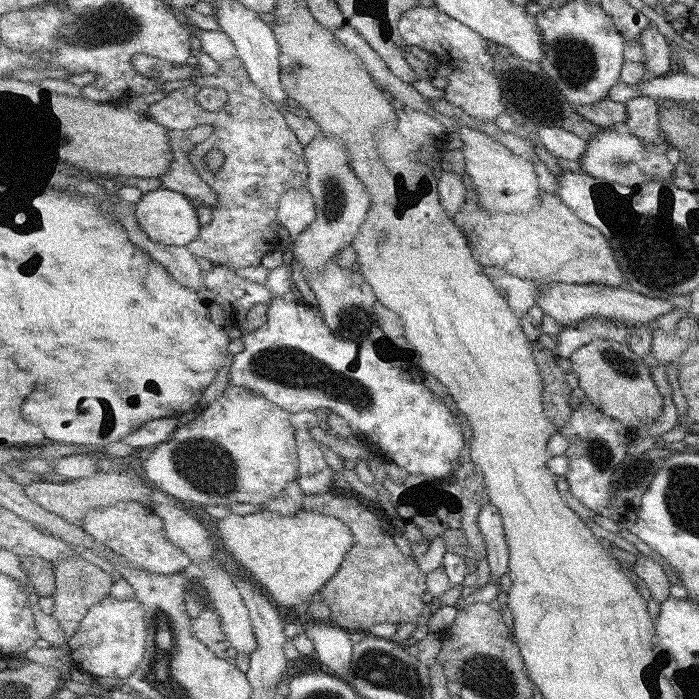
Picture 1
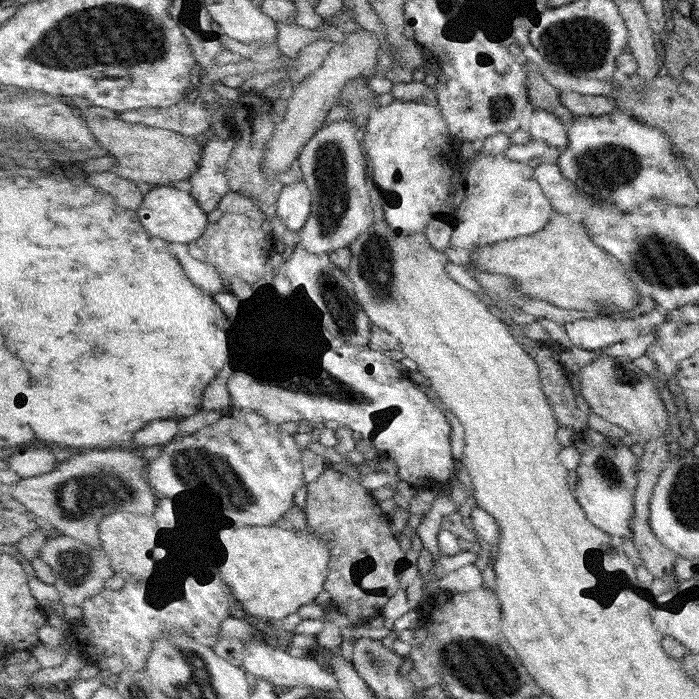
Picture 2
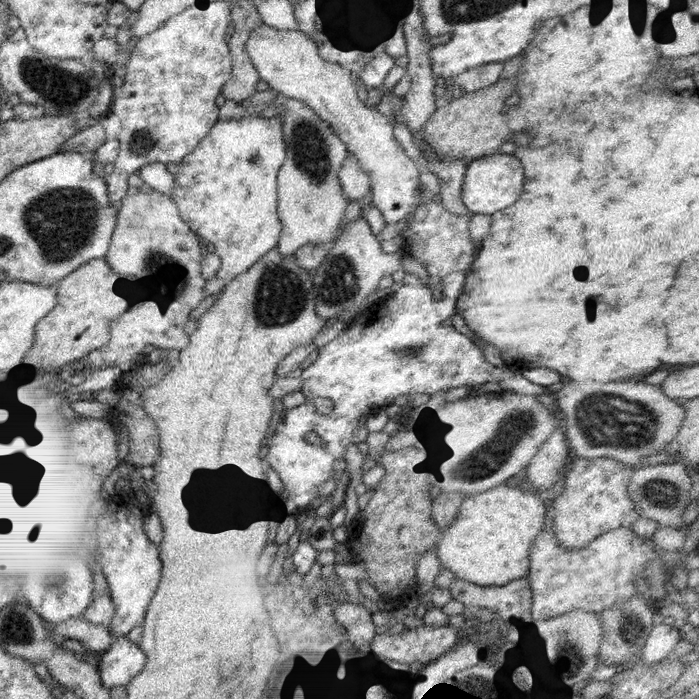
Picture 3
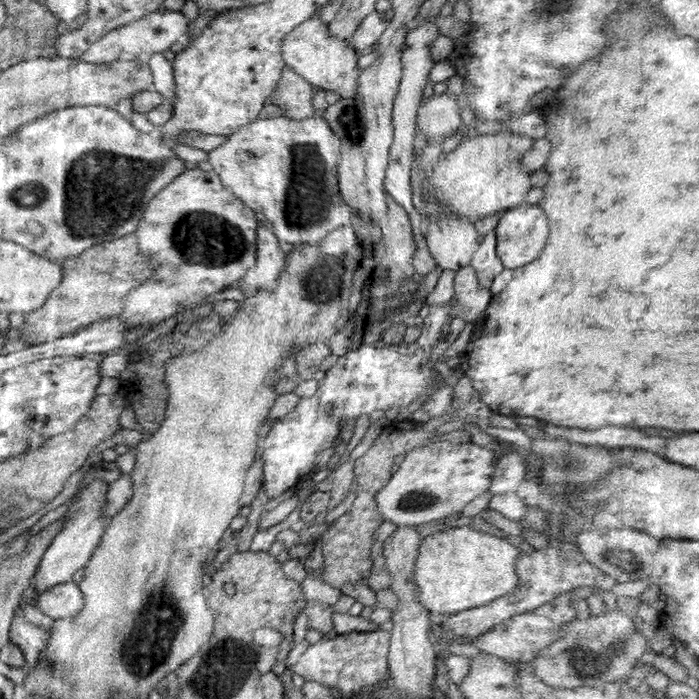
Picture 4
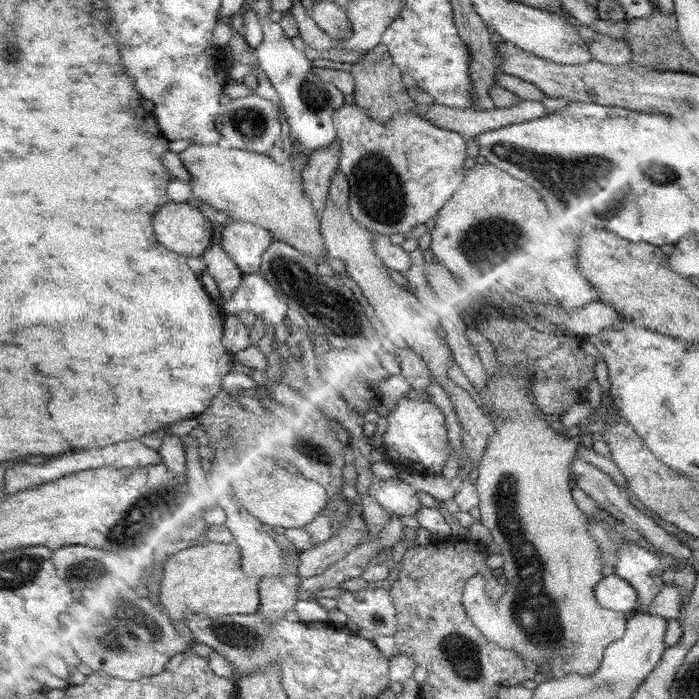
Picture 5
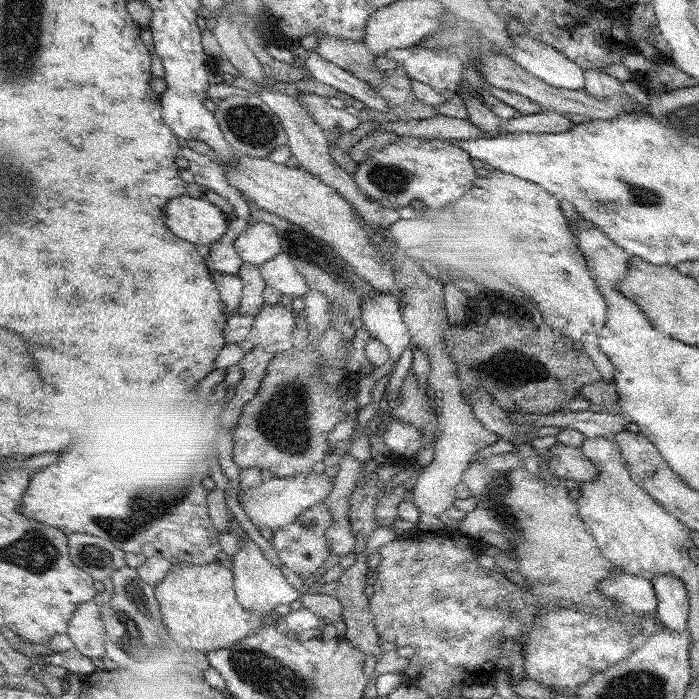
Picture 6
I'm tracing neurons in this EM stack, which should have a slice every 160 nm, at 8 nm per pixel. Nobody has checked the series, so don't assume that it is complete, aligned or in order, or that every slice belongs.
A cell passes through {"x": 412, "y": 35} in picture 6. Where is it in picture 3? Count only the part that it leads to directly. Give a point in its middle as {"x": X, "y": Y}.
{"x": 290, "y": 63}

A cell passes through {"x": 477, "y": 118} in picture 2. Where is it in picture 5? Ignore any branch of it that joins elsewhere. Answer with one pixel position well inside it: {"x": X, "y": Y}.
{"x": 425, "y": 42}

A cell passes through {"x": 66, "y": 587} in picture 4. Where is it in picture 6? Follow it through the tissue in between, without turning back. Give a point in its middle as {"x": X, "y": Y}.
{"x": 636, "y": 592}

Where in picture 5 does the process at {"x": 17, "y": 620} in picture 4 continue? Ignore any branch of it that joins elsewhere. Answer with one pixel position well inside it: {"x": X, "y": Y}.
{"x": 625, "y": 667}

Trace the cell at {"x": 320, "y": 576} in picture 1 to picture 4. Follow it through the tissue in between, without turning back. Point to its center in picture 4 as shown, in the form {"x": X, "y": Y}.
{"x": 457, "y": 570}

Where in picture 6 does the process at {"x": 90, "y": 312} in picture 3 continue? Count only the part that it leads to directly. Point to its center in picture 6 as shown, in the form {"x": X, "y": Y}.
{"x": 689, "y": 311}

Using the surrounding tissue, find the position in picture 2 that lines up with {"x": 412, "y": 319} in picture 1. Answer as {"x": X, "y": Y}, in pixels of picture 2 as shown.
{"x": 404, "y": 331}

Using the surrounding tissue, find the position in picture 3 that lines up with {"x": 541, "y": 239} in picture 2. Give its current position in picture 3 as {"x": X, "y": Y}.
{"x": 121, "y": 268}

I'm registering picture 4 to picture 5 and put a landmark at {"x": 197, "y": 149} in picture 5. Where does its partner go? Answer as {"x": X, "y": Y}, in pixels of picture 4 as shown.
{"x": 496, "y": 145}

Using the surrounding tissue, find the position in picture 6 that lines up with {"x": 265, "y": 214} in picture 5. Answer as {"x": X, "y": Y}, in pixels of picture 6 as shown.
{"x": 283, "y": 205}

